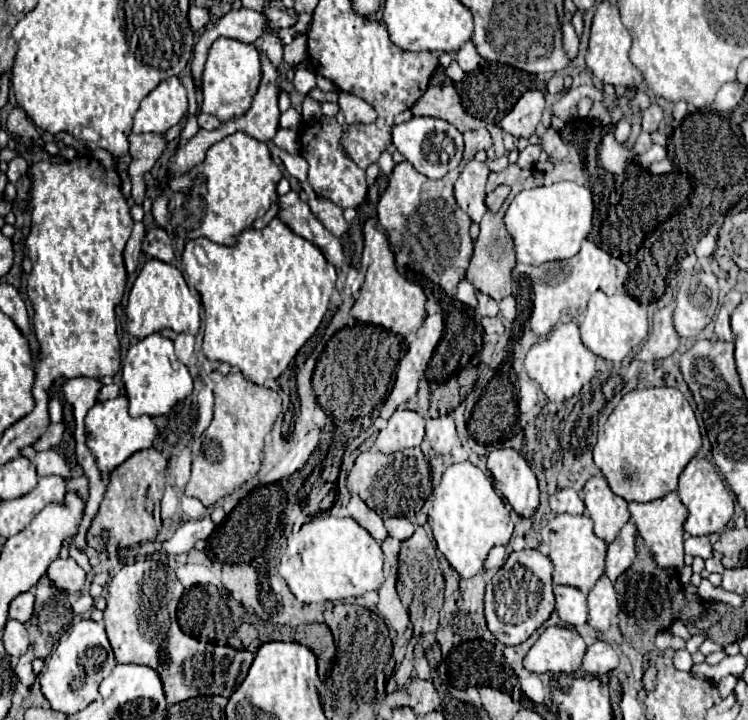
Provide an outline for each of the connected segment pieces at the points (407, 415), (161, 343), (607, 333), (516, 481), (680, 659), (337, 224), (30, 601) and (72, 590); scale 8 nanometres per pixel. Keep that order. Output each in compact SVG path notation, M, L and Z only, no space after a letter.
M396 410L390 416L388 426L380 430L376 438L376 448L384 454L404 450L410 446L420 446L424 440L424 418L412 410Z
M158 332L146 336L144 340L128 348L122 362L122 380L128 392L132 416L148 414L154 418L154 416L168 414L178 402L186 400L194 388L188 366L182 364L174 354L172 340L164 338Z
M598 290L588 300L588 308L580 320L580 334L582 334L582 342L596 356L602 356L604 360L610 360L610 362L620 362L648 334L646 308L644 308L644 304L640 304L638 300L634 300L628 294L608 296L602 290Z
M498 447L488 454L494 486L506 496L514 512L530 518L538 508L538 480L528 462L512 448Z
M676 650L674 652L674 666L678 668L678 670L690 670L690 666L692 666L692 656L690 656L690 652L688 650Z
M312 198L308 202L312 214L316 214L316 218L334 234L334 236L342 236L348 230L348 224L342 216L342 208L338 208L334 202L330 202L328 198Z
M28 590L12 600L10 618L18 620L18 622L28 622L32 618L32 610L34 610L34 594Z
M56 558L46 572L48 580L54 584L54 588L58 588L60 592L66 594L76 594L82 590L84 586L84 576L86 572L72 560L72 558Z

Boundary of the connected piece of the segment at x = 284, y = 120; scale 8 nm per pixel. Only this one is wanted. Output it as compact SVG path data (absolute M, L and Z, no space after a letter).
M293 107L280 114L279 126L281 128L298 129L302 122L302 116Z

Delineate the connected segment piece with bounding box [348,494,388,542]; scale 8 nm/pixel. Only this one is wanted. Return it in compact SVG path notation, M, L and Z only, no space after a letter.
M352 494L350 502L348 502L348 516L352 516L362 528L366 528L376 542L384 542L384 538L388 536L382 518L380 518L374 510L370 510L370 508L360 500L358 494Z

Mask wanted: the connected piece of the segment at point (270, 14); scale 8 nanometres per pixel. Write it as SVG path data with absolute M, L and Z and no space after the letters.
M268 6L264 10L264 14L266 14L268 22L272 24L272 28L284 28L284 26L292 26L292 22L296 22L296 16L290 16L288 12L272 8L272 6Z

